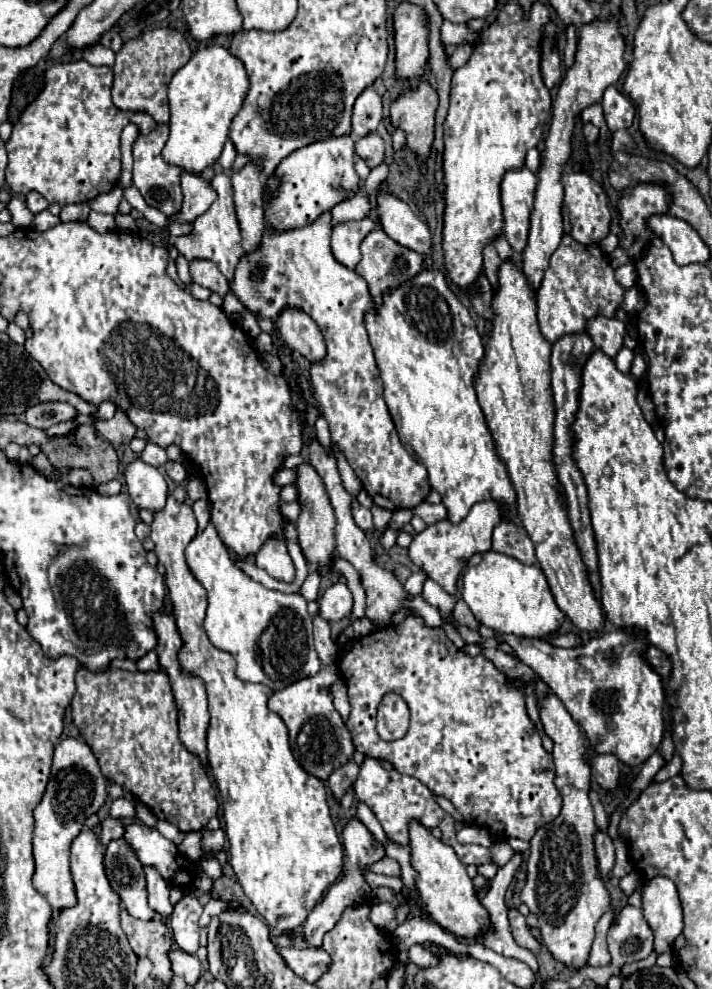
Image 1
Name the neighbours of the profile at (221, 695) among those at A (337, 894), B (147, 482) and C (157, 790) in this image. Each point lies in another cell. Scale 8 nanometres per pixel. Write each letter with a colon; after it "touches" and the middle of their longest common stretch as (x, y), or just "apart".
A: touches (311, 912)
B: touches (164, 505)
C: touches (217, 793)

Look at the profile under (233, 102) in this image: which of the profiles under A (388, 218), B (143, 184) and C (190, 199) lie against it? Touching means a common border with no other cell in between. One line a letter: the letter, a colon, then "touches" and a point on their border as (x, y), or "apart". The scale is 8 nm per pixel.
A: apart
B: touches (163, 148)
C: touches (191, 170)

